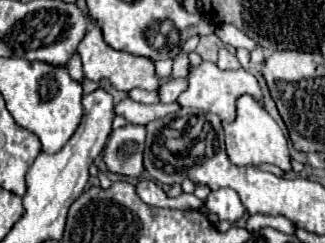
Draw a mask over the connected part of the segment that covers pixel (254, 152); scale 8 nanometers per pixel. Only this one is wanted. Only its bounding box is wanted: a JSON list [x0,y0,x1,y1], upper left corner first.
[224,94,290,172]

